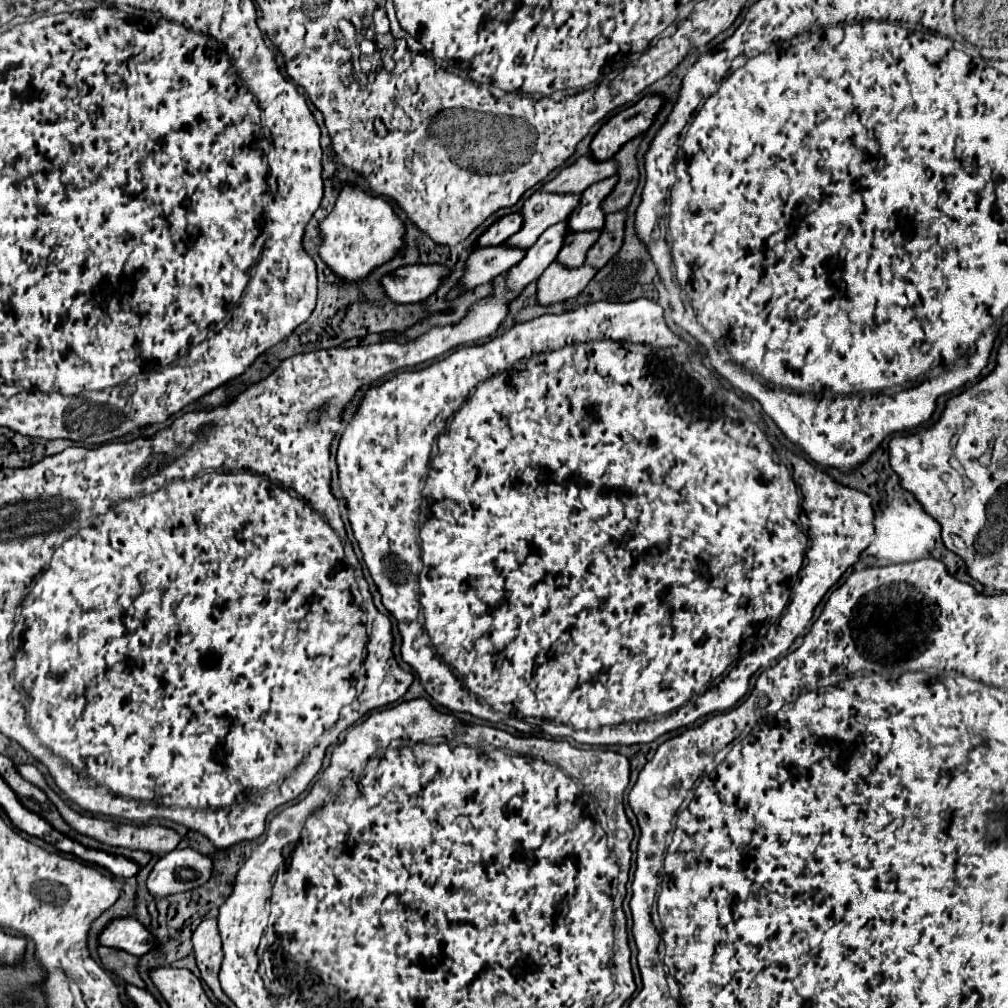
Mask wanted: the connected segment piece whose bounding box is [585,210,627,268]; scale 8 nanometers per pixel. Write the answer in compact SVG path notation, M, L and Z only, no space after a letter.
M619 210L613 214L607 214L607 222L603 226L603 232L599 240L593 244L593 248L587 252L585 264L591 264L595 268L603 268L615 252L623 246L623 234L625 234L625 220L627 210Z

